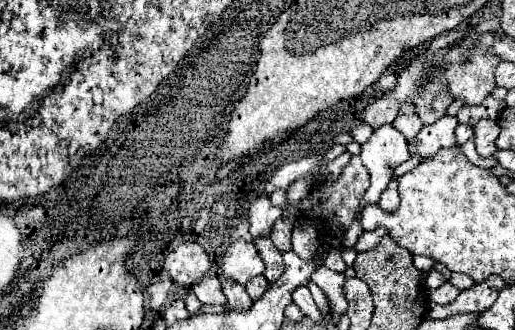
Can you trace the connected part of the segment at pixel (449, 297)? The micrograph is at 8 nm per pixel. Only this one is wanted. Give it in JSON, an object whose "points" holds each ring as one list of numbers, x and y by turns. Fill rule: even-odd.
{"points":[[445,282,441,288,437,288,437,290,431,290,431,292,429,292,429,298,431,298,435,304,441,304,441,306,445,306,445,304,453,302,453,300,455,300,459,294,461,294,461,290,459,290,459,288,455,288,453,284]]}

